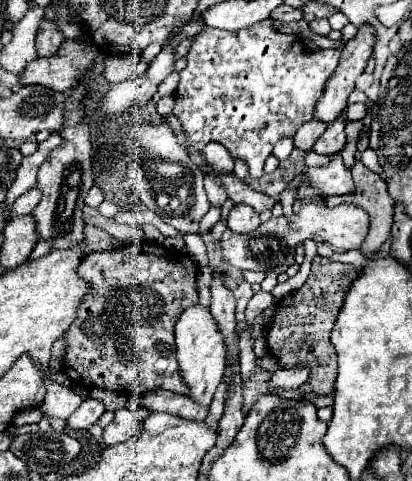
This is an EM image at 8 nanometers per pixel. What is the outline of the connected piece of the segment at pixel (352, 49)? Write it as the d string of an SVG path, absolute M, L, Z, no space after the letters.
M361 25L357 35L345 41L345 49L341 51L341 61L335 73L329 77L323 97L315 107L315 117L329 123L333 121L347 105L349 93L355 89L357 77L365 71L367 61L375 47L375 29L371 25Z

